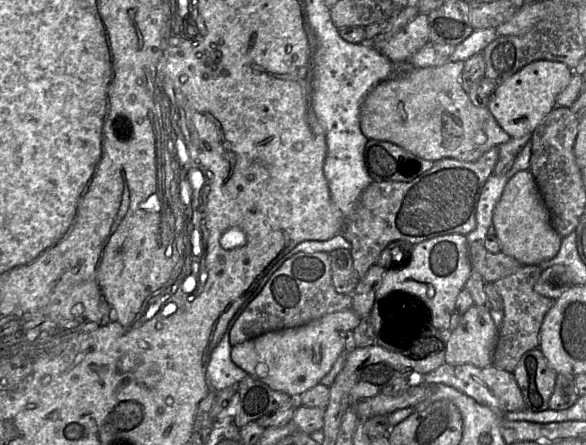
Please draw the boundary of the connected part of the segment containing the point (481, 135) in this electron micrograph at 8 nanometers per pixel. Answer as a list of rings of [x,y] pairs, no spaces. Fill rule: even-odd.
[[[447,61],[441,66],[416,68],[409,76],[405,78],[393,78],[380,82],[368,93],[361,107],[360,128],[362,133],[368,140],[375,139],[379,141],[391,142],[422,159],[430,160],[432,162],[436,162],[443,158],[452,158],[460,161],[475,161],[491,148],[507,143],[511,137],[500,127],[489,109],[487,107],[478,108],[474,106],[468,97],[468,93],[463,89],[461,84],[463,67],[464,61]]]

